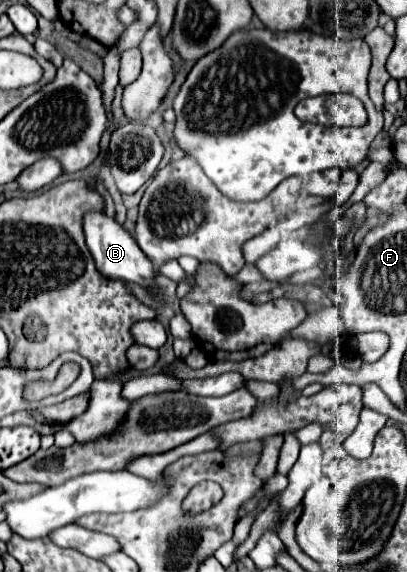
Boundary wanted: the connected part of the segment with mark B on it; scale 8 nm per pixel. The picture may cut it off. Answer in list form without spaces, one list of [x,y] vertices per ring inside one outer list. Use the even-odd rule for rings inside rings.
[[[89,213],[83,219],[83,229],[85,229],[85,237],[87,237],[87,247],[95,259],[97,269],[113,279],[123,279],[123,281],[131,281],[137,283],[141,287],[145,287],[149,293],[159,293],[159,289],[153,285],[153,263],[147,255],[143,255],[143,251],[139,249],[139,245],[135,243],[135,239],[113,219],[109,219],[107,215],[99,215],[99,213]]]

